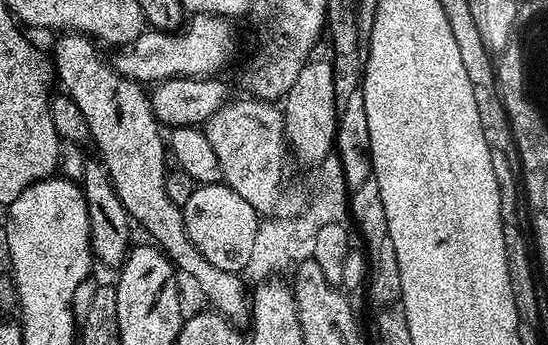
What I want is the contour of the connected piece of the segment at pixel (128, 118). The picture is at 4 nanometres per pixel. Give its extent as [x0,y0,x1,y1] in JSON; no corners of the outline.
[54,32,250,324]

